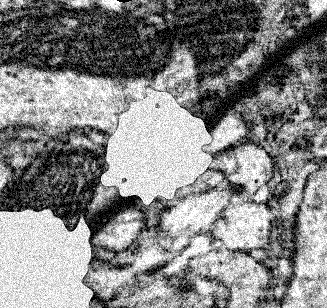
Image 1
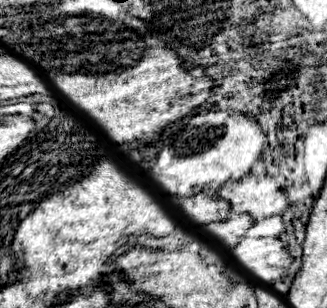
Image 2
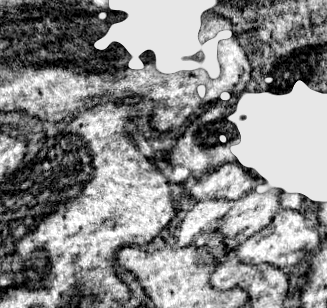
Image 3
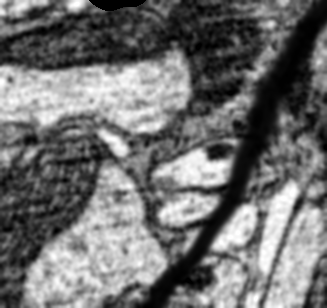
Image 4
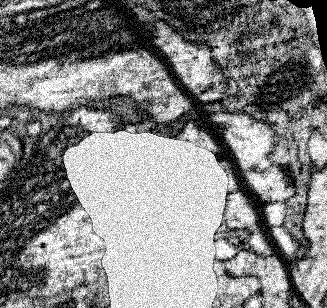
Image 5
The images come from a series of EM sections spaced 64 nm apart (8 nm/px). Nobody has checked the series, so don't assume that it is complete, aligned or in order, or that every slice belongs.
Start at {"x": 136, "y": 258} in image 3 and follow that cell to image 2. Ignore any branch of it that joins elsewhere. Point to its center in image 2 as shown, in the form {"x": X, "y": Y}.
{"x": 192, "y": 288}

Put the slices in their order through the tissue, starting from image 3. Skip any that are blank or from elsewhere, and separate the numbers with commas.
3, 5, 2, 1, 4

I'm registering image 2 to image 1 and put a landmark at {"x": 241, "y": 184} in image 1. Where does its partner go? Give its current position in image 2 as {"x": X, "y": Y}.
{"x": 242, "y": 220}

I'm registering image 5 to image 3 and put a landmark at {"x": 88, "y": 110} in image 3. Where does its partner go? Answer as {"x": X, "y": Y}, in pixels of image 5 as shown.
{"x": 96, "y": 105}

